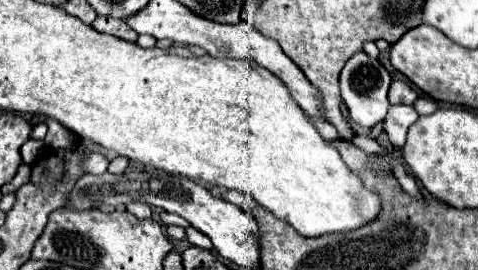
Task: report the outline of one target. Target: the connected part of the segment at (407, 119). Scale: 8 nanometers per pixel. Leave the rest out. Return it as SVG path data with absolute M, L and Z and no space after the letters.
M392 105L384 125L386 125L386 133L388 139L394 147L402 147L406 143L406 133L410 129L410 125L414 125L418 121L418 113L412 105Z

